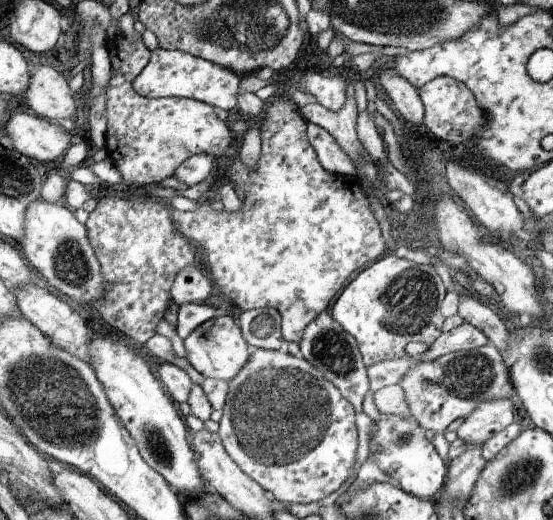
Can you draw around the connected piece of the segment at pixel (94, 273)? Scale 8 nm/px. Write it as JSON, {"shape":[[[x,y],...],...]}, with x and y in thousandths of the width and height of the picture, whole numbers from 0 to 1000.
{"shape":[[[76,379],[51,396],[43,419],[43,448],[31,462],[31,475],[45,500],[60,515],[67,515],[67,523],[89,548],[121,565],[125,573],[163,587],[174,579],[184,567],[188,548],[181,525],[181,502],[166,473],[161,473],[159,442],[154,442],[154,433],[128,412],[128,402],[118,390],[110,396],[89,392]]]}

